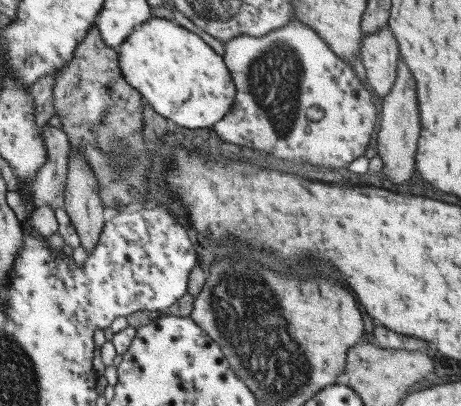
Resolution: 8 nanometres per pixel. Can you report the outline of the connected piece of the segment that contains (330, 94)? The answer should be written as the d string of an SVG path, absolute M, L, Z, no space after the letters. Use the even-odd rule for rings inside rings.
M294 16L282 26L282 28L276 28L269 34L264 36L238 36L230 40L230 42L224 44L224 57L226 64L229 65L230 72L233 73L233 80L237 86L237 99L234 103L234 108L230 110L230 113L224 116L224 119L216 123L213 127L222 139L228 140L228 142L234 144L240 144L240 146L248 146L252 149L258 149L264 151L266 154L274 154L274 157L284 158L284 160L299 160L303 159L315 166L324 166L328 168L340 168L340 166L348 166L354 158L363 156L365 148L368 146L370 139L370 133L373 128L376 127L376 119L379 114L378 105L372 98L367 87L361 82L350 65L346 64L344 60L340 60L330 48L324 44L324 40L312 28L308 28L306 24L300 24Z

